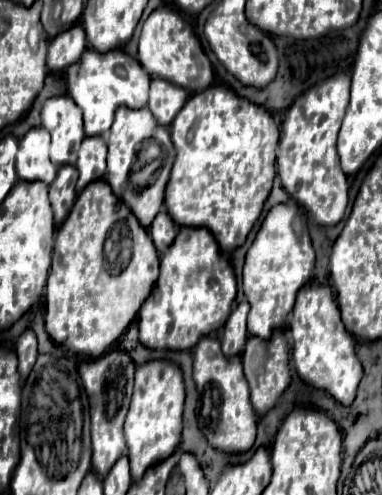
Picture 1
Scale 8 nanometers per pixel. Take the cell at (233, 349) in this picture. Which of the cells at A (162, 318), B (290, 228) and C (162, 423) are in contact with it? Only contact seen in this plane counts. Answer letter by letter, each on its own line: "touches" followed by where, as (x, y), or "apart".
A: touches (227, 319)
B: touches (247, 317)
C: apart

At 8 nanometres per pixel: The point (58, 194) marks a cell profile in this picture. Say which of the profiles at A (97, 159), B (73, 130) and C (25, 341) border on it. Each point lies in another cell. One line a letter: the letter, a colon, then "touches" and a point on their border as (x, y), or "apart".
A: touches (77, 179)
B: touches (67, 164)
C: apart

